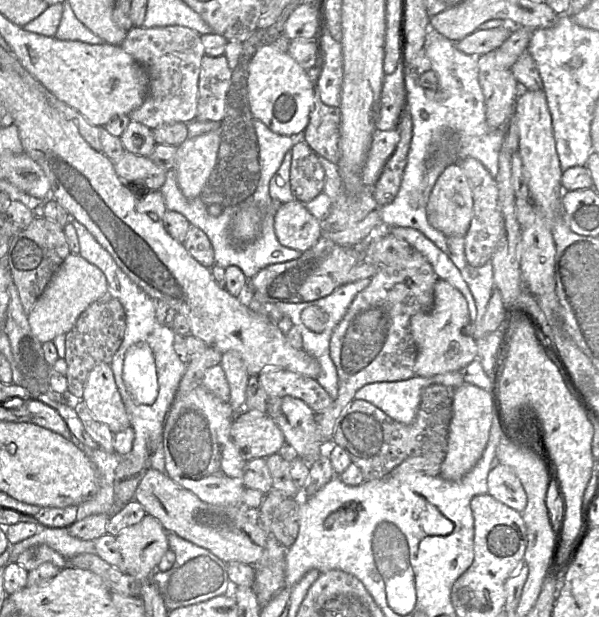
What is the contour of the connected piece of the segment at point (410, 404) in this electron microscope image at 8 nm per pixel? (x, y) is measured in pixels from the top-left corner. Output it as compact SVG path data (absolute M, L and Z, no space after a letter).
M462 372L414 376L404 381L367 384L355 393L354 400L367 401L394 421L409 425L415 420L424 388L440 384L455 390L464 383Z

